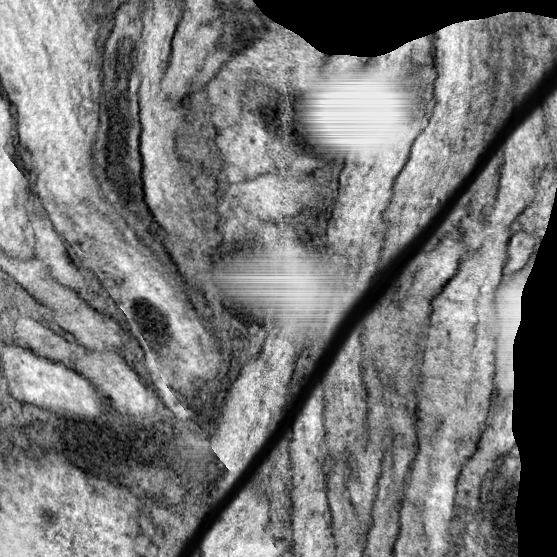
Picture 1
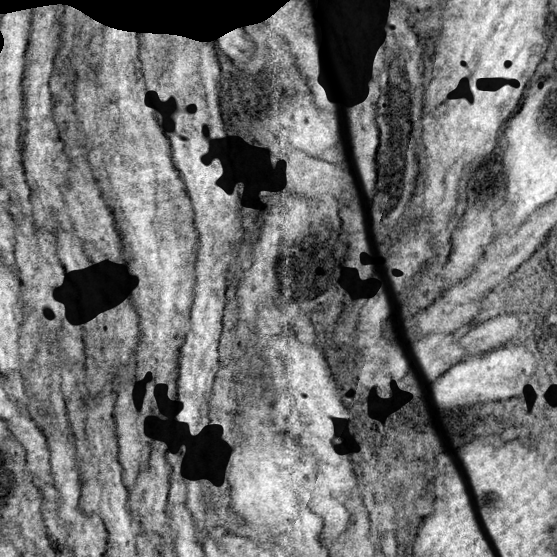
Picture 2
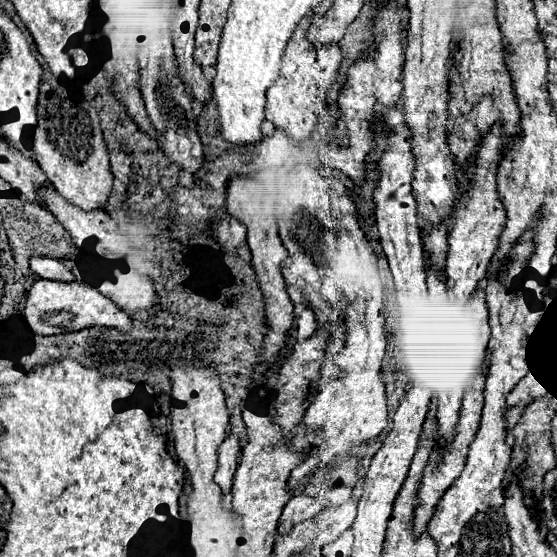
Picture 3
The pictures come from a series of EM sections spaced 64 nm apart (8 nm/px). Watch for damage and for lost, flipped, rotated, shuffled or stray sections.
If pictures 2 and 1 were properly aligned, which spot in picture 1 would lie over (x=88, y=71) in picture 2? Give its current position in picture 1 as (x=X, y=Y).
(x=476, y=114)

